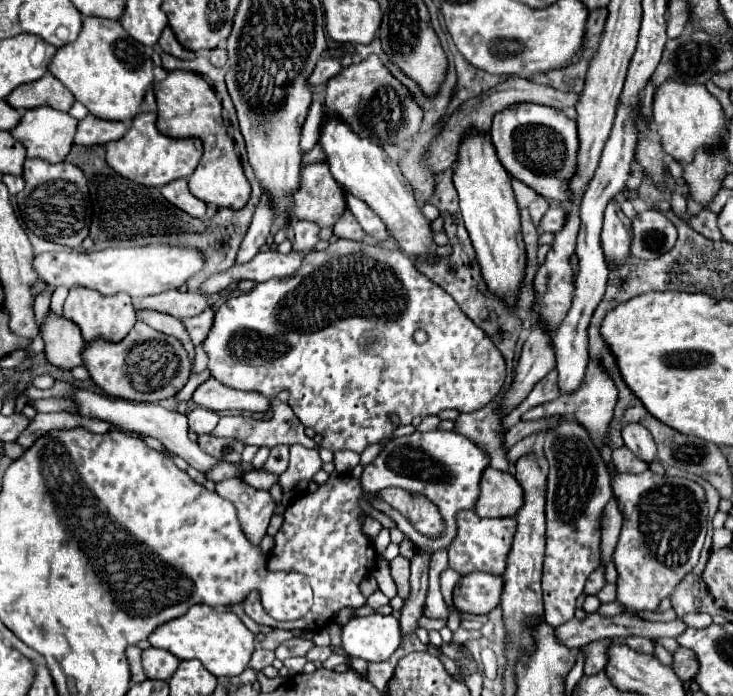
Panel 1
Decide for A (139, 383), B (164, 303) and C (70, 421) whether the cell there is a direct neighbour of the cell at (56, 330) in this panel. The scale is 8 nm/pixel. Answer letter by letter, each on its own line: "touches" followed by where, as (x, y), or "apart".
A: touches (81, 353)
B: apart
C: apart

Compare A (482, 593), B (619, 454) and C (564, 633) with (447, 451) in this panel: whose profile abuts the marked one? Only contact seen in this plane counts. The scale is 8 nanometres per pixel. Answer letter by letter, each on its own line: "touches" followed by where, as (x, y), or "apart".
A: apart
B: apart
C: apart

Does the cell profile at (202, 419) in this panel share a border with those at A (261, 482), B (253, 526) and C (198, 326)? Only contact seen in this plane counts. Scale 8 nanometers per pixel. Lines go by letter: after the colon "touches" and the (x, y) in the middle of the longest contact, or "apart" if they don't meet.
A: apart
B: apart
C: apart

